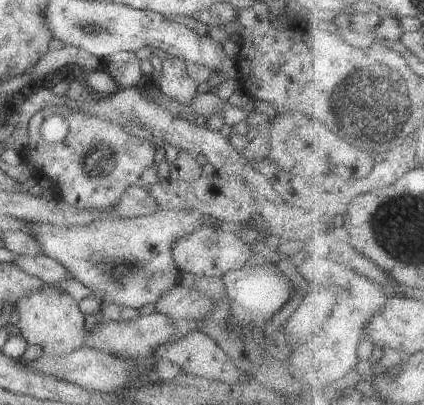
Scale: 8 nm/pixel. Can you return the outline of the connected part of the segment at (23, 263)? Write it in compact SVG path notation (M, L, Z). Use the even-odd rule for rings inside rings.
M19 255L16 264L30 276L40 278L47 285L58 285L61 280L72 278L70 272L58 260L47 255Z

